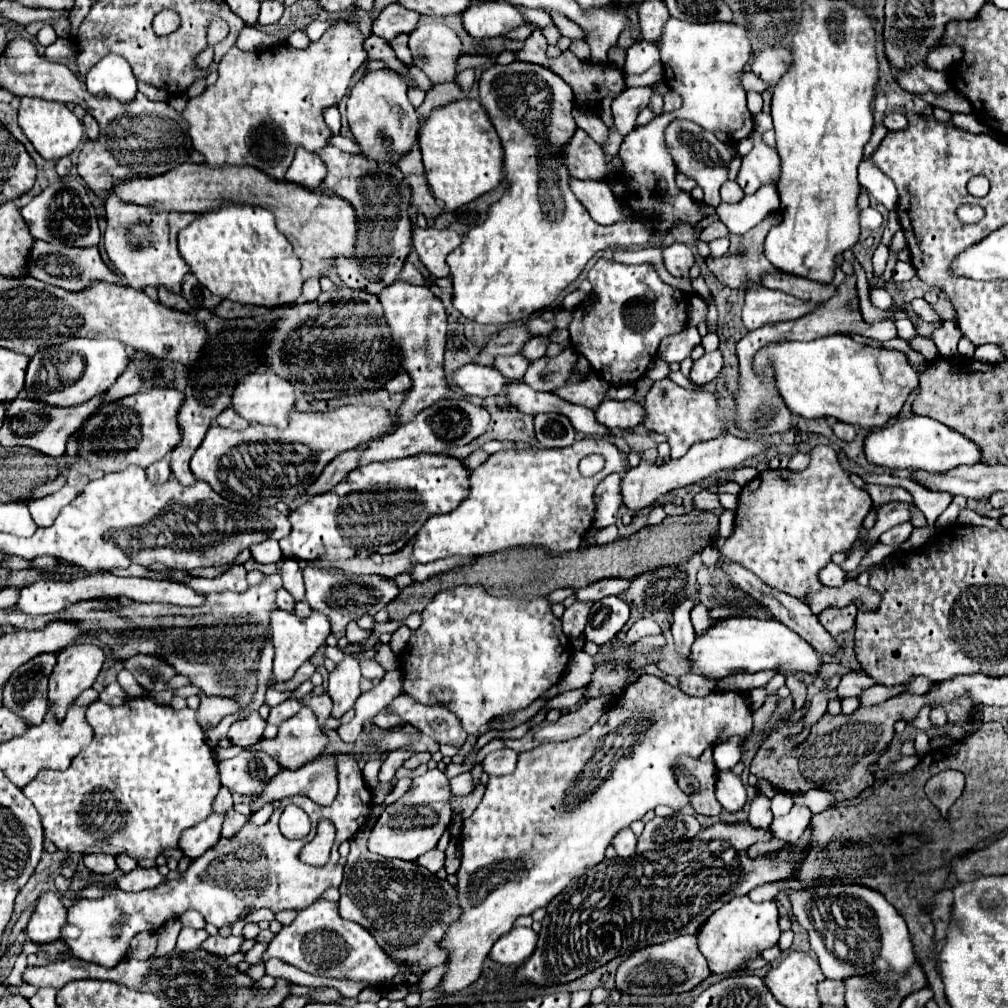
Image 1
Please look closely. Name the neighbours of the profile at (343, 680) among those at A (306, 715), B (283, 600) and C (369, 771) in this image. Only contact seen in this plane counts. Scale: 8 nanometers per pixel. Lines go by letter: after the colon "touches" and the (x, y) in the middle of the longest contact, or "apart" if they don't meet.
A: apart
B: apart
C: apart

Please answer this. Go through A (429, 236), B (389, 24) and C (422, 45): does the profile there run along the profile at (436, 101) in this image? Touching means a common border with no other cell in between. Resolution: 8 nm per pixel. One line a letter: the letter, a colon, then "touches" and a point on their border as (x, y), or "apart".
A: apart
B: apart
C: touches (444, 82)

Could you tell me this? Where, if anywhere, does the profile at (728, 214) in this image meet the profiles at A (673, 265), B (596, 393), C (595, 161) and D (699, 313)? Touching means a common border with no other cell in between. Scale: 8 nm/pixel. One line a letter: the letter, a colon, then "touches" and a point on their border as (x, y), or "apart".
A: apart
B: apart
C: apart
D: apart

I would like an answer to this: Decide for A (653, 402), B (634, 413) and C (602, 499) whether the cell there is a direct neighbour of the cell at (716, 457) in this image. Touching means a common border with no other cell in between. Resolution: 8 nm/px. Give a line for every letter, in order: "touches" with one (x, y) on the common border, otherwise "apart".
A: touches (696, 443)
B: apart
C: touches (620, 491)

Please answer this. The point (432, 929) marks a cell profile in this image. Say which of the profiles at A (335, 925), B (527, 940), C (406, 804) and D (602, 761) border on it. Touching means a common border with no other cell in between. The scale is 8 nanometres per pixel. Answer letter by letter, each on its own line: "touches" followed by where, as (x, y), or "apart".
A: touches (372, 936)
B: apart
C: touches (390, 859)
D: touches (451, 926)

